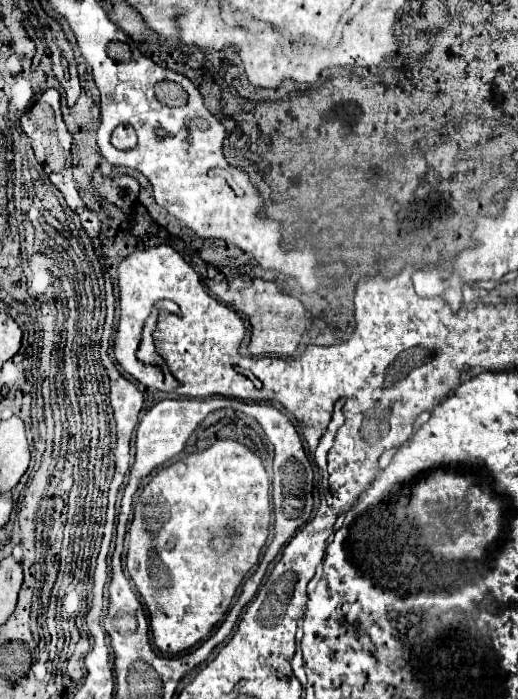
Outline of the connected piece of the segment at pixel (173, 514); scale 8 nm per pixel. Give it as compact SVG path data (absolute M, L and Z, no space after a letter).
M218 439L203 451L185 455L181 461L161 469L161 475L145 485L133 511L127 571L155 621L151 633L161 653L181 653L195 647L221 621L239 583L259 561L269 537L271 512L270 479L261 459L233 439Z

